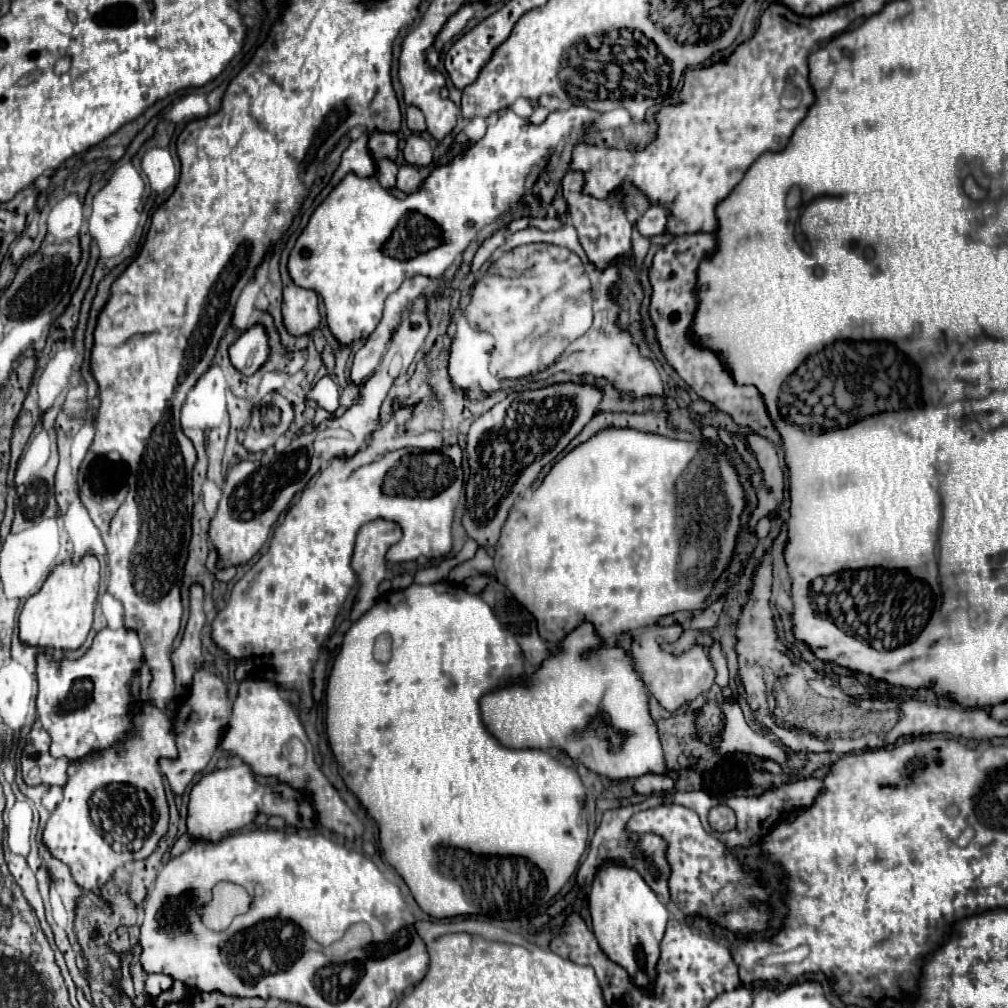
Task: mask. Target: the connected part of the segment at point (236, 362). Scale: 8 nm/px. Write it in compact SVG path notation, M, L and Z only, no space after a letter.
M253 324L229 346L231 364L245 376L253 376L269 360L269 356L269 334L263 324Z

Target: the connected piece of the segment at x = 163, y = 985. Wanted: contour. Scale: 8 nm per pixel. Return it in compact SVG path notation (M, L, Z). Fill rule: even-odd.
M151 974L151 976L147 978L147 982L145 982L145 990L147 990L151 996L155 996L155 994L171 988L171 984L173 984L173 980L171 980L169 976L165 976L165 974Z

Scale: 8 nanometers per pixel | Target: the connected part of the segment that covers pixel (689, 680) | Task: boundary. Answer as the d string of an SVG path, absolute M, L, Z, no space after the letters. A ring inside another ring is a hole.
M673 624L673 626L651 626L651 628L643 628L633 632L633 646L631 646L631 654L635 656L635 664L639 668L639 676L643 676L643 682L647 684L649 692L661 702L661 706L669 712L677 712L681 706L685 706L687 702L693 702L699 694L703 694L705 690L711 688L711 684L715 682L715 672L711 668L709 656L705 654L703 646L693 644L689 650L681 652L679 656L665 652L659 644L659 640L663 642L677 642L683 634L683 626Z

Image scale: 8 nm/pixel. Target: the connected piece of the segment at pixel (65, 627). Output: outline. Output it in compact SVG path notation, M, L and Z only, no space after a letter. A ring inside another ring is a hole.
M85 554L77 564L63 562L59 564L49 578L45 580L43 588L31 596L19 616L19 638L25 644L41 646L41 648L61 648L61 650L77 650L93 622L93 608L99 590L99 560L91 554Z

